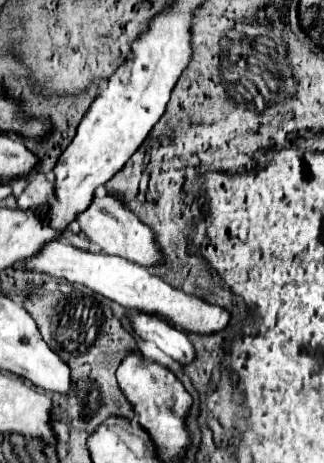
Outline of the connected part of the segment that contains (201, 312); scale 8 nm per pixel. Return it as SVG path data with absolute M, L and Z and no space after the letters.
M54 239L42 245L42 249L20 261L24 271L30 273L40 273L40 275L52 275L56 279L64 279L68 283L84 285L116 303L120 303L126 309L136 309L136 313L156 313L168 319L172 325L184 331L194 331L194 333L212 333L220 331L228 325L230 313L222 307L210 305L194 295L186 295L180 289L170 287L164 283L160 277L152 275L146 267L138 263L130 263L128 259L106 255L106 253L90 253L90 251L78 251L76 247L66 245L62 239Z

